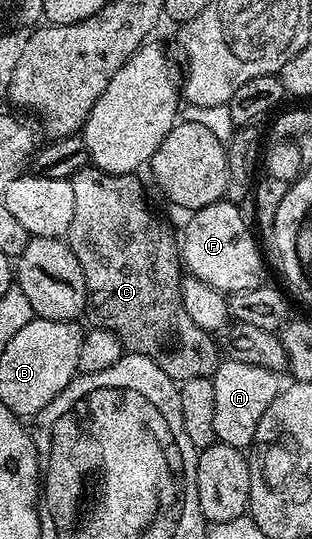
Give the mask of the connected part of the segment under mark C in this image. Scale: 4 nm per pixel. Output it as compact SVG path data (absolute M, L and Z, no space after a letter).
M88 166L77 170L75 175L70 179L73 186L73 222L69 222L69 230L65 239L67 245L73 250L77 262L81 262L81 270L85 274L85 286L87 287L86 319L91 319L90 323L94 327L104 328L113 334L117 334L117 338L122 342L124 349L128 353L144 356L153 362L157 362L157 366L161 366L161 370L165 370L165 374L169 374L169 378L173 381L182 382L189 378L212 377L217 369L219 369L221 363L221 349L216 337L212 333L206 332L204 328L197 326L197 322L193 322L193 318L189 318L189 314L181 302L181 298L179 297L181 264L177 259L176 237L174 240L165 229L159 228L159 220L151 213L151 208L147 205L147 196L143 193L143 184L138 180L139 178L135 174L109 174L108 172L102 172L102 170L94 166Z

